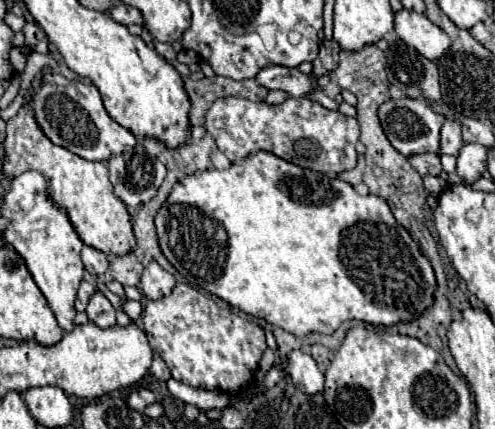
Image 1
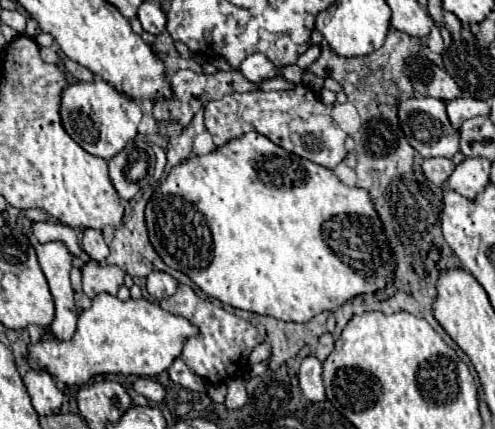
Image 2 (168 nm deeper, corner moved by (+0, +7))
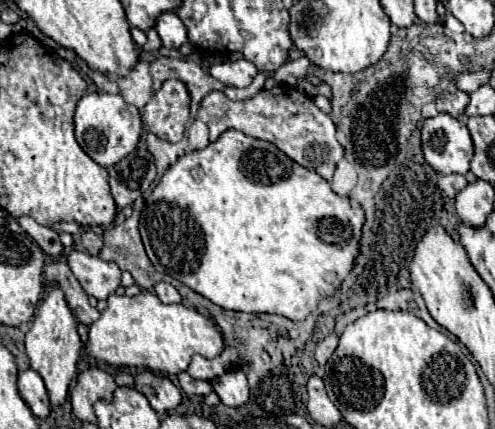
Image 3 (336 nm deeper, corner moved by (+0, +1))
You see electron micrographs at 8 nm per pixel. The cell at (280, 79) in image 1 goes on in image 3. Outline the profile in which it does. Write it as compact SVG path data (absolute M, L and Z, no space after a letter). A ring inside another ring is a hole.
M239 59L235 63L217 63L209 67L209 75L219 79L227 87L249 87L257 73L257 67L245 59Z

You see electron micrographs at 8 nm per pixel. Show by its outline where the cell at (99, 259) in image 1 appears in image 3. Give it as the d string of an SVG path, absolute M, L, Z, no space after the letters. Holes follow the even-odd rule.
M89 229L89 231L85 231L85 233L81 235L81 245L87 249L89 255L97 257L99 251L101 251L101 247L103 247L103 239L101 239L99 235L95 235L95 233Z

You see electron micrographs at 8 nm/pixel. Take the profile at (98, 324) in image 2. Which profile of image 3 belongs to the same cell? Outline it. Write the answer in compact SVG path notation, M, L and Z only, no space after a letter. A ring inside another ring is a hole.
M141 291L137 297L107 297L105 311L101 311L101 317L87 331L85 349L99 363L115 369L145 367L159 375L177 375L187 369L193 353L207 359L217 357L223 351L223 339L217 325L197 309L165 305L155 293Z

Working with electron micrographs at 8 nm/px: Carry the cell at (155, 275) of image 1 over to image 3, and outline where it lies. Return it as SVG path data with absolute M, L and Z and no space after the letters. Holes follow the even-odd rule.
M157 283L153 289L155 289L155 295L159 297L161 303L171 305L171 303L179 303L179 301L181 301L181 295L179 295L177 289L175 289L173 285L169 285L169 283Z

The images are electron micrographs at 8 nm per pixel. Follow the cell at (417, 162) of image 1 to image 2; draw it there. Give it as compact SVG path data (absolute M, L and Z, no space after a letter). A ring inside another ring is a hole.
M435 157L435 159L423 161L425 177L437 185L443 185L449 179L449 175L453 173L453 169L455 169L455 163L451 159L445 159L445 157Z

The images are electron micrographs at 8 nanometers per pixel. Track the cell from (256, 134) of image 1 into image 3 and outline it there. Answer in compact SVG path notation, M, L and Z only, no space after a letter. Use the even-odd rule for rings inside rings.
M273 87L271 91L259 91L255 97L245 101L231 101L223 91L209 93L199 107L199 119L209 127L211 141L219 139L227 129L237 129L249 137L273 143L289 159L299 165L319 173L323 179L331 181L335 165L343 157L343 147L335 139L335 123L327 113L323 113L309 95L295 87Z

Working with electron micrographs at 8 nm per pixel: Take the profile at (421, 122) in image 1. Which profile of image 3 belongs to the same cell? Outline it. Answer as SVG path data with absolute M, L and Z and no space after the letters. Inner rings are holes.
M439 113L437 117L429 117L429 119L419 121L419 129L421 129L423 157L437 173L443 173L443 175L461 173L461 175L465 175L469 171L469 161L473 157L473 141L471 141L469 129L465 127L465 123L461 119Z

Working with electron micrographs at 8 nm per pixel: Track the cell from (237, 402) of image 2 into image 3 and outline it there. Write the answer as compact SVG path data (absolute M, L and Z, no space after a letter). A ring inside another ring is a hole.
M231 369L213 381L213 391L227 407L241 407L249 401L249 385L241 369Z

